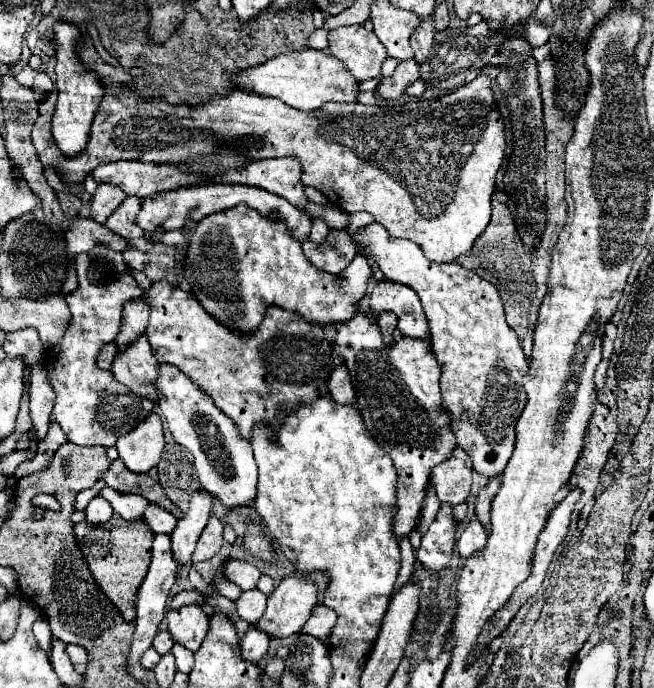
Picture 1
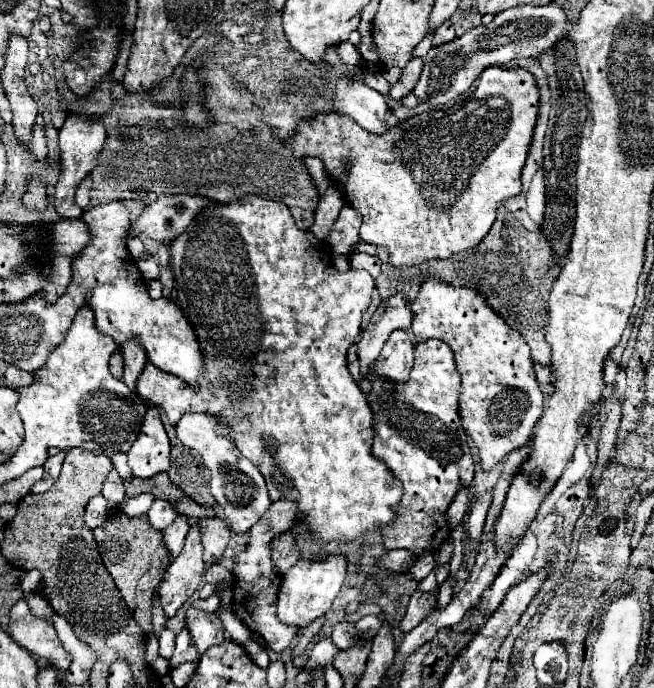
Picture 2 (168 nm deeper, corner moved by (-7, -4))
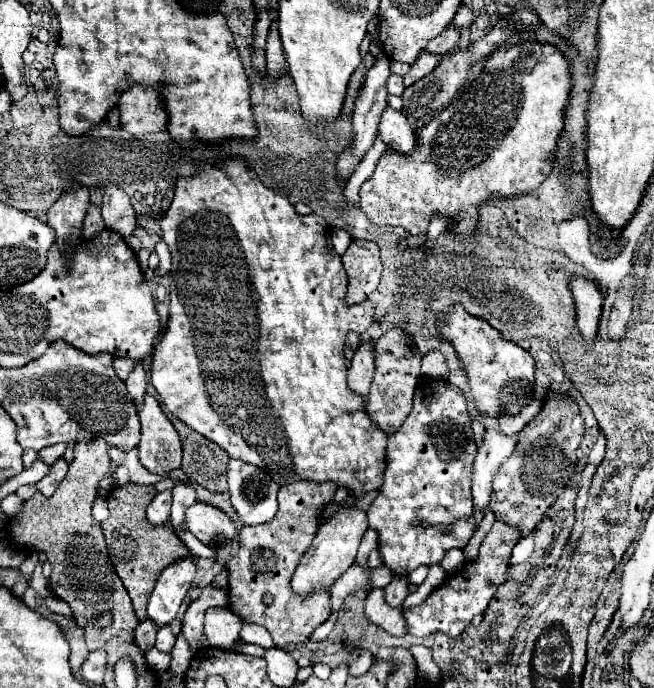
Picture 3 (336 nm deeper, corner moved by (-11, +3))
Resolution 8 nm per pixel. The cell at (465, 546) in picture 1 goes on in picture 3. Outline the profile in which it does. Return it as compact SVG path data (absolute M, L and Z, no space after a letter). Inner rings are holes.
M484 430L482 442L472 464L472 496L476 508L482 510L484 506L488 506L492 492L492 476L496 474L496 468L500 468L502 460L510 456L514 444L516 440L512 436L506 436L496 430Z

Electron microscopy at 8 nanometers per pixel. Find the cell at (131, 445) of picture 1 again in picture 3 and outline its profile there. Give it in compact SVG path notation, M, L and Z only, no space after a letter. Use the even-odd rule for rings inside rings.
M146 394L138 418L142 424L138 444L142 466L160 476L178 470L182 466L182 442L154 396Z

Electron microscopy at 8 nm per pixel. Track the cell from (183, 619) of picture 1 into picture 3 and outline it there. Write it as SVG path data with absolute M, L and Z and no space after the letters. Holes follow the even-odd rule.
M210 608L204 620L204 634L208 636L210 644L216 648L230 650L238 640L242 628L242 620L236 620L228 608Z

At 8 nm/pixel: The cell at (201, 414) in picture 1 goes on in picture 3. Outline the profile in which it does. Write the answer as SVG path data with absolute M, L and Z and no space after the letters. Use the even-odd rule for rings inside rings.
M230 460L228 486L232 506L242 524L264 524L276 516L276 494L280 486L274 484L264 470L240 460Z

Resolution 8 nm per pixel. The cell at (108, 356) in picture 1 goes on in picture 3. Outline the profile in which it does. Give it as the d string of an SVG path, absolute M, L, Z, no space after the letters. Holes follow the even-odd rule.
M116 358L114 360L114 370L116 370L116 376L120 380L126 380L128 374L134 370L134 366L136 366L136 362L134 360L128 360L128 358Z

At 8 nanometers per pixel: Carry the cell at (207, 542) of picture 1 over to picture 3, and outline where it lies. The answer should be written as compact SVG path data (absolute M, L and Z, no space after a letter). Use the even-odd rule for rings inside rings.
M196 502L186 510L186 526L210 548L226 546L236 534L236 524L220 508L206 502Z

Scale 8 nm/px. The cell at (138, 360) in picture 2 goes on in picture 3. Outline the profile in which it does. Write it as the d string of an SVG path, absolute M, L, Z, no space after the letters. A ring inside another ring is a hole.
M136 364L136 368L132 370L132 374L126 380L126 390L134 400L136 410L140 410L142 400L144 400L144 392L146 392L146 372L140 364Z

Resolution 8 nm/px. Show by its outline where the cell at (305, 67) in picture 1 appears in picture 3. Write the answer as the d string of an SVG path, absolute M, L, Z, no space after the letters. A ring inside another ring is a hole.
M390 106L382 114L378 134L396 152L408 154L408 152L414 150L414 144L416 144L414 128L410 126L410 122L406 120L406 116L402 112L398 112L398 110L390 108Z

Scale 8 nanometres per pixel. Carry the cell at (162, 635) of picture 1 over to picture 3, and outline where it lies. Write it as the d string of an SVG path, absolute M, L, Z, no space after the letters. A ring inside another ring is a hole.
M164 626L164 628L160 628L158 634L156 634L156 644L154 644L154 648L158 648L160 652L170 652L172 646L174 646L174 642L176 642L176 638L174 638L170 626Z

